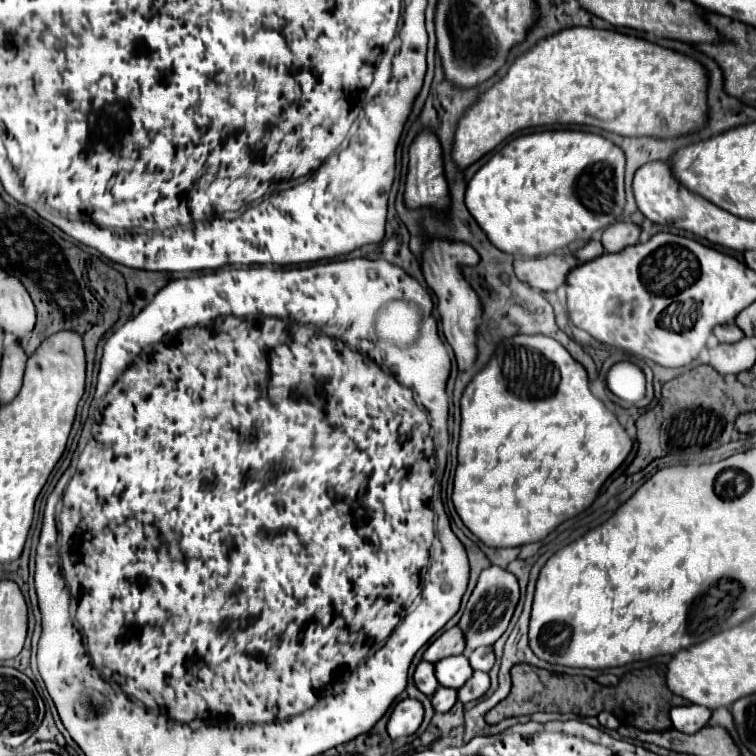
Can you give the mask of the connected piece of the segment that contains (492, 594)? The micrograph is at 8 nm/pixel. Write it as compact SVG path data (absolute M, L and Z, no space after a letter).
M490 566L480 572L478 584L458 622L458 628L464 632L464 638L466 638L464 656L470 656L480 646L492 646L504 634L514 614L514 608L518 604L518 598L520 598L520 590L518 590L518 580L514 574L510 574L508 570L500 566Z

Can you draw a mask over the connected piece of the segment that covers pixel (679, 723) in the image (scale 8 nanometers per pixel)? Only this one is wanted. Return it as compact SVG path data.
M688 704L688 706L676 706L670 710L670 720L672 726L684 734L694 734L700 728L706 726L708 718L710 718L710 710L704 706L696 706L696 704Z

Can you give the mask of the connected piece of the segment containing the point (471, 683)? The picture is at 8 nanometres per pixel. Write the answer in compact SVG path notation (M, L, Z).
M474 672L474 676L458 690L458 702L474 702L486 694L490 688L490 678L486 672Z

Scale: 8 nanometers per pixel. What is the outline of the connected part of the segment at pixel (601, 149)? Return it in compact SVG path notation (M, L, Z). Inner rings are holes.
M544 130L544 132L532 132L532 134L524 134L524 136L518 136L514 140L510 140L502 150L498 150L474 176L472 180L468 182L468 188L466 188L466 206L470 210L470 214L474 216L474 220L480 224L480 228L486 232L488 240L492 240L492 244L496 244L496 248L500 248L502 252L508 252L512 256L522 256L522 258L534 258L534 256L546 256L546 254L552 254L556 250L562 250L566 248L568 244L576 242L576 240L582 240L582 242L588 242L590 236L600 230L600 228L606 228L610 224L614 224L620 214L622 214L622 208L626 204L626 198L624 198L624 152L620 152L620 148L616 144L612 144L610 140L602 138L600 134L592 134L592 132L578 132L578 130Z

